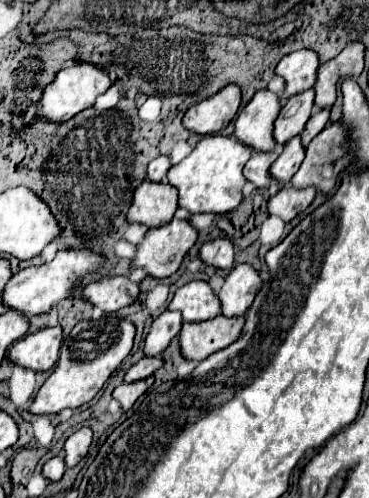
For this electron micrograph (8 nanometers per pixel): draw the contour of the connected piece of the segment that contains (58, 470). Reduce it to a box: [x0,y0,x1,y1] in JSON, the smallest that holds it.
[42,453,66,481]

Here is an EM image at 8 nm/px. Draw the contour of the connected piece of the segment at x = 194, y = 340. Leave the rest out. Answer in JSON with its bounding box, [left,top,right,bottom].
[180,315,244,361]

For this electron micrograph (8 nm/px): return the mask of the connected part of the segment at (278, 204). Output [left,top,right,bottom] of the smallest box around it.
[268,187,316,223]

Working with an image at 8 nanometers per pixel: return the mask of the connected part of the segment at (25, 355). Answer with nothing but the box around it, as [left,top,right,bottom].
[8,325,62,371]

